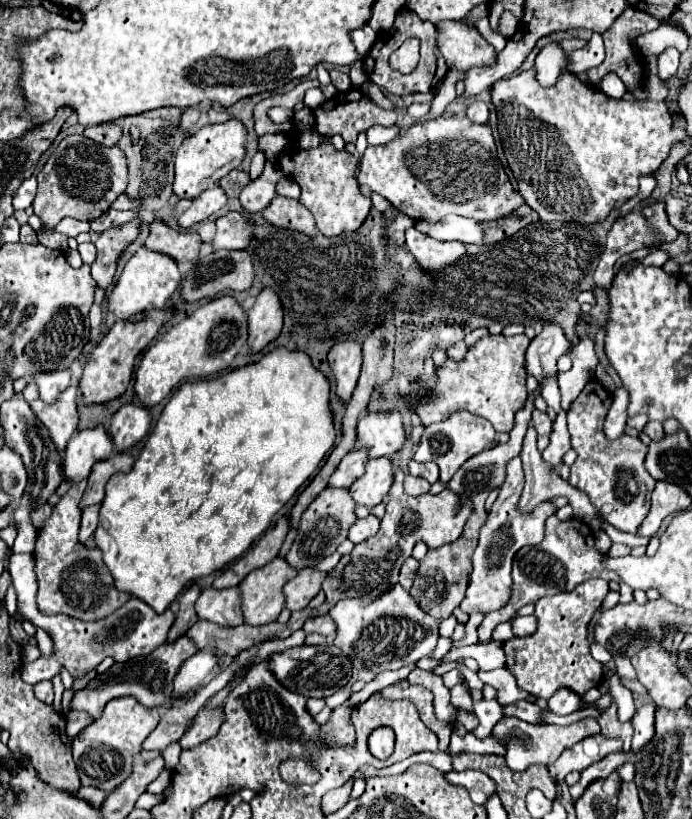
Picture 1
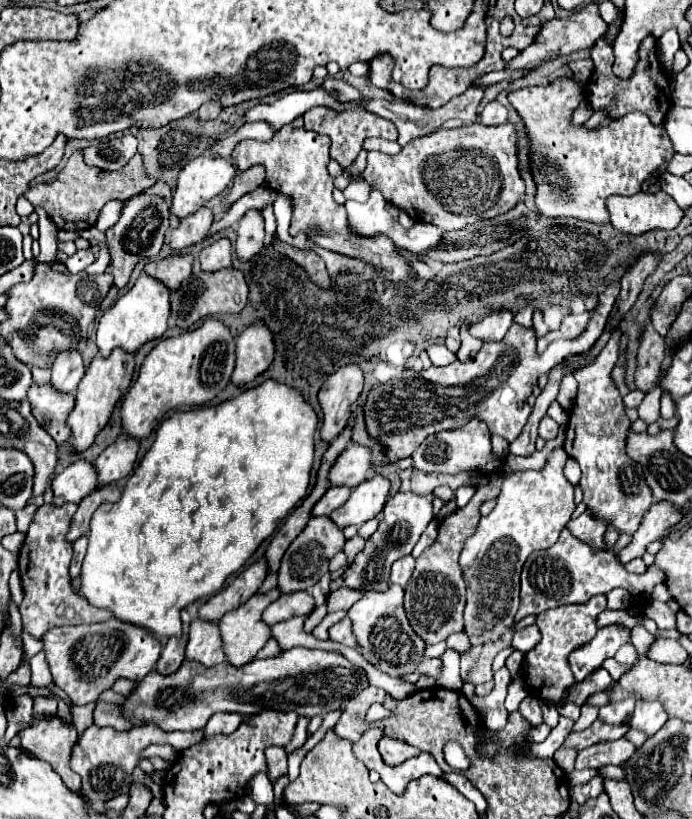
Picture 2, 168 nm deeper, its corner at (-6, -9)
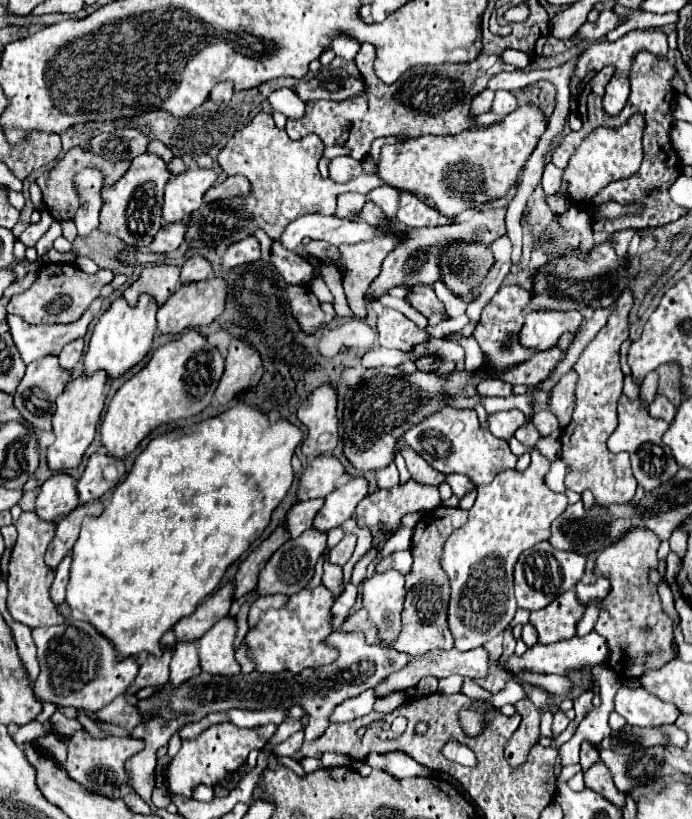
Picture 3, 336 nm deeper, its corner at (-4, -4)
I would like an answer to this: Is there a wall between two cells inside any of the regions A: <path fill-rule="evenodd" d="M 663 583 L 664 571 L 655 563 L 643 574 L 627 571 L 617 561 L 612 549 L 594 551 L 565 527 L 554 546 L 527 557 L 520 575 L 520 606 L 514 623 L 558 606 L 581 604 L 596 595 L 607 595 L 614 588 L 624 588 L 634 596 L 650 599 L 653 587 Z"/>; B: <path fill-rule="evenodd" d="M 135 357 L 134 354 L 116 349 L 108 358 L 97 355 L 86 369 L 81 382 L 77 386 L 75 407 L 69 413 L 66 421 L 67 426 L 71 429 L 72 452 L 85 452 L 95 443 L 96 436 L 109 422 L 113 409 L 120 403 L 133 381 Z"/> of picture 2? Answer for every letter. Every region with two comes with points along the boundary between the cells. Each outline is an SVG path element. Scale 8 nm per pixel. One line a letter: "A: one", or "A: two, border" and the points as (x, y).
A: one
B: one

